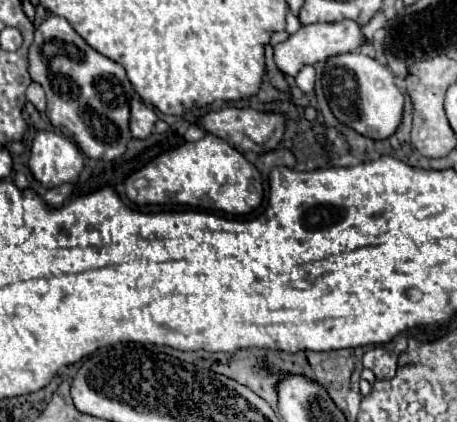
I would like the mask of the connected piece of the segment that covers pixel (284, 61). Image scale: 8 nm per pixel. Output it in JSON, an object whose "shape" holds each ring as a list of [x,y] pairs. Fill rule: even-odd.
{"shape":[[[340,21],[340,23],[312,23],[302,25],[294,35],[290,35],[286,41],[278,43],[274,47],[274,63],[284,75],[298,75],[298,71],[306,65],[314,65],[318,61],[326,61],[328,57],[356,51],[360,45],[364,45],[364,37],[360,33],[360,27],[354,21]]]}

